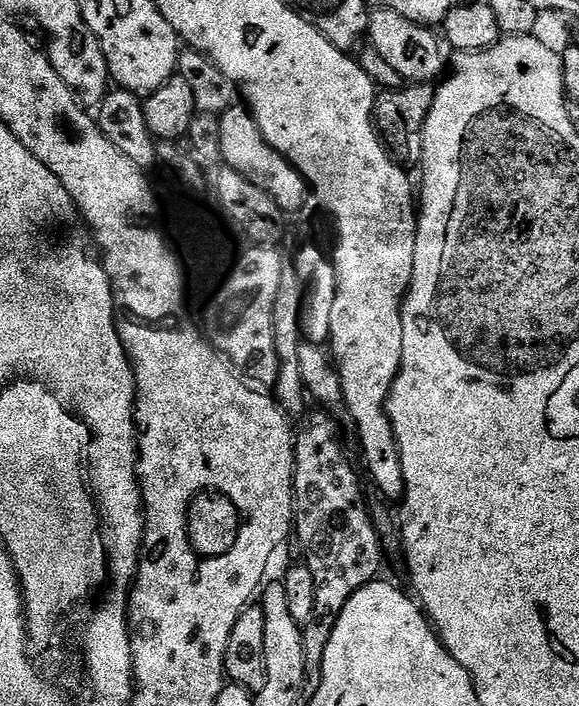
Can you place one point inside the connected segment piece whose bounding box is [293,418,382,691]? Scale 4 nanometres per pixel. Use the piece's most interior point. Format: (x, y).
(333, 522)

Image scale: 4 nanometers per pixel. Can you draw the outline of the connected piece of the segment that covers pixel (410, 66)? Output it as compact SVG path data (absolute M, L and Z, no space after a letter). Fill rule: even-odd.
M377 8L369 15L366 40L374 50L378 50L378 53L382 54L383 61L391 69L396 70L404 82L432 84L441 79L446 68L446 60L444 64L445 49L442 47L441 37L437 33L435 36L432 32L435 31L431 27L416 24L410 18L406 18L394 10Z

